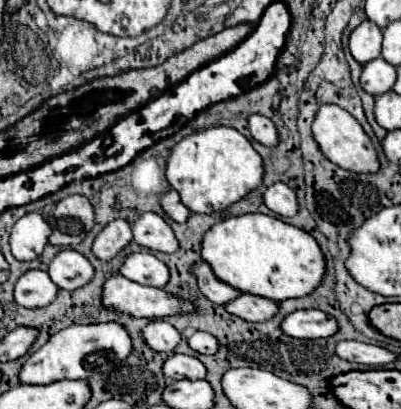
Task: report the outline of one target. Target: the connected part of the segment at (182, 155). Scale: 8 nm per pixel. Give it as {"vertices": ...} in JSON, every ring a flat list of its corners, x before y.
{"vertices":[[215,126,193,132,179,140,167,156,167,182,179,192,181,202,199,214,223,210,245,194,255,190,263,178,261,156,255,152,251,142,235,128]]}

